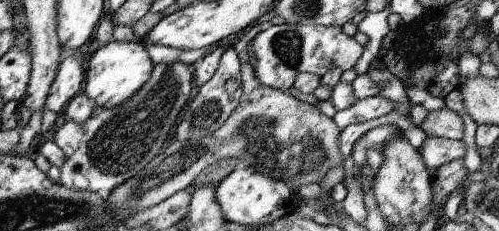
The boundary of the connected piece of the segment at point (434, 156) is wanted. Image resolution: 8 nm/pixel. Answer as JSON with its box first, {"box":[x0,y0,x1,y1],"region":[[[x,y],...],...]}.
{"box":[417,136,467,172],"region":[[[427,136],[417,151],[422,157],[424,166],[434,172],[438,167],[449,161],[465,157],[467,145],[461,140],[450,140],[437,136]]]}

